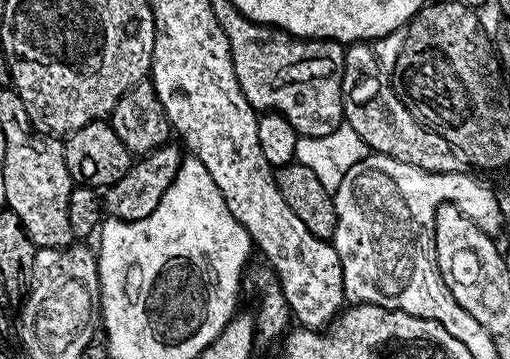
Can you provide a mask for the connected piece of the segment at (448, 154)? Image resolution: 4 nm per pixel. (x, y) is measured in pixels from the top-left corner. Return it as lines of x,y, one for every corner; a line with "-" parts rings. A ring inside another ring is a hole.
352,43
344,50
344,78
342,79
342,95
344,96
344,121
368,144
372,153
381,153
390,159
398,159
398,163
410,163
410,167
418,167
427,173
459,173
462,169
462,158
442,135
423,125
421,121
400,102
400,96
390,84
390,77
376,61
373,46
368,43

